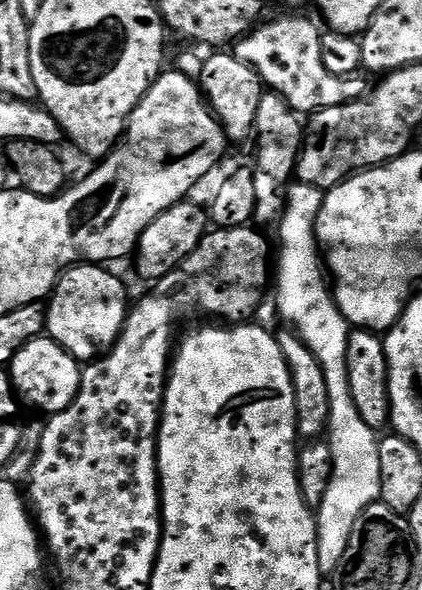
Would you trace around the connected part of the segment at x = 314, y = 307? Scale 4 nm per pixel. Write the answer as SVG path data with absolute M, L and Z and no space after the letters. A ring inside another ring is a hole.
M301 182L291 183L286 194L286 210L277 229L282 239L282 249L276 252L276 284L278 280L279 314L294 323L291 324L293 331L302 337L312 354L316 354L316 362L320 362L320 370L324 370L324 379L328 381L328 443L332 450L332 482L328 482L328 494L324 494L322 504L316 510L316 519L320 570L324 574L333 574L344 558L344 550L348 550L348 538L352 538L352 526L356 526L356 518L360 518L368 506L379 503L382 491L379 437L375 429L370 428L364 418L360 418L360 410L356 410L356 402L352 402L348 386L347 342L352 326L334 300L320 255L316 225L323 199L323 189Z

